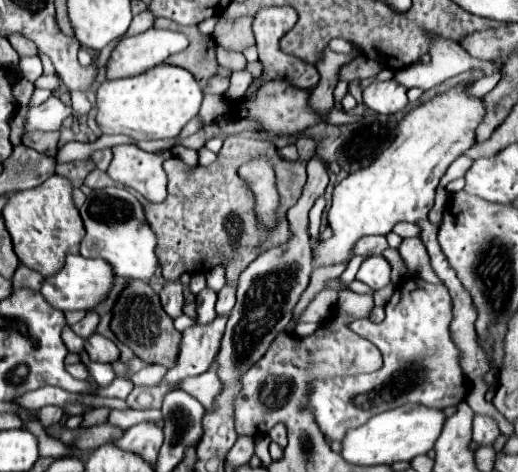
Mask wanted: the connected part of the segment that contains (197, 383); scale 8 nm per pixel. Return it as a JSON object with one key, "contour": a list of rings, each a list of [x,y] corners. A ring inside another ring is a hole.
{"contour":[[[210,369],[198,377],[182,381],[182,385],[178,385],[178,389],[184,389],[192,397],[196,397],[206,410],[213,411],[218,389],[222,389],[222,381],[218,381],[218,375],[214,373],[214,369]]]}

